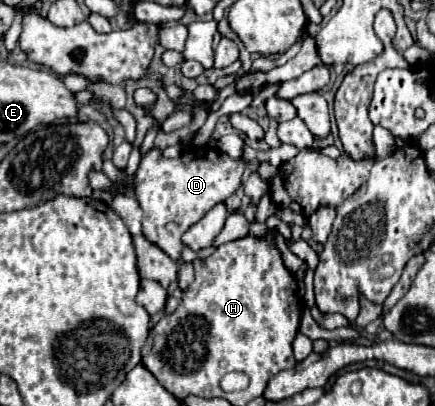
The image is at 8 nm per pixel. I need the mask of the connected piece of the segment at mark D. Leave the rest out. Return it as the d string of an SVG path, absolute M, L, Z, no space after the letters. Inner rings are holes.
M215 146L185 150L179 158L163 158L159 148L151 148L135 174L135 198L143 210L143 236L159 246L171 260L181 258L181 236L199 222L215 204L225 202L239 186L245 164L233 160Z

